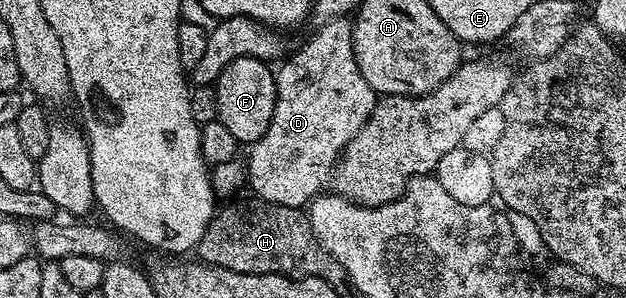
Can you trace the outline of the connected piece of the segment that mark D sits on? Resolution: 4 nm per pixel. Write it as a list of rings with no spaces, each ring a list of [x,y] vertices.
[[[346,17],[321,24],[317,28],[318,32],[294,56],[291,54],[281,64],[282,68],[277,68],[274,77],[276,109],[272,113],[272,125],[268,125],[268,133],[264,133],[264,137],[257,139],[249,148],[250,160],[246,159],[244,163],[248,187],[254,190],[251,192],[257,198],[276,205],[305,208],[325,188],[322,186],[331,182],[342,150],[368,121],[376,96],[372,85],[364,81],[360,65],[356,65],[356,53],[352,49],[353,28],[353,22]]]

